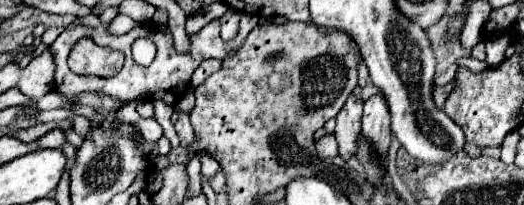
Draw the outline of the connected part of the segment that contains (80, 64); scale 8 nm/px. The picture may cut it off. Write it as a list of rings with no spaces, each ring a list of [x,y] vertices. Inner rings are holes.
[[[84,38],[72,48],[68,56],[68,66],[72,70],[82,70],[82,74],[110,78],[122,70],[124,54],[112,48],[98,46],[90,38]]]

